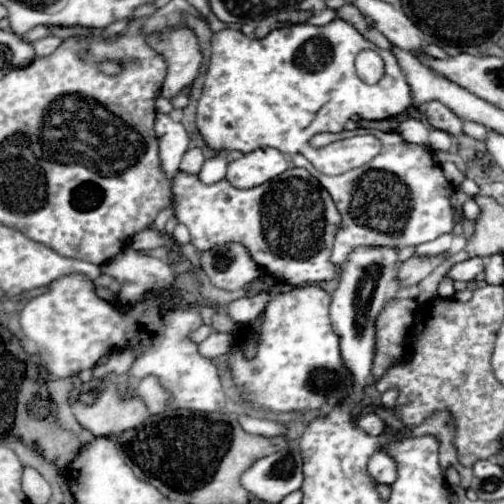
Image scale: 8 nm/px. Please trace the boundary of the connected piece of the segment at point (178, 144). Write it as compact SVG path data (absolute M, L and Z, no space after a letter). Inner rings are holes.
M157 115L155 133L159 139L159 155L165 175L171 179L179 171L181 157L189 149L189 135L179 121L173 121L169 115Z

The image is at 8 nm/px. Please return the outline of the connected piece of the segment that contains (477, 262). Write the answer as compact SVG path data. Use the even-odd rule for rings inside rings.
M473 257L473 259L467 259L459 265L455 265L447 275L455 281L465 281L467 283L467 281L477 279L483 273L483 269L485 269L485 259L483 257Z

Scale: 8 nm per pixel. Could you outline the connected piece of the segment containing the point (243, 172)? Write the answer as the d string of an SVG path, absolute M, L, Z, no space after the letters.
M257 149L229 163L227 181L239 189L257 187L289 169L289 159L277 149Z

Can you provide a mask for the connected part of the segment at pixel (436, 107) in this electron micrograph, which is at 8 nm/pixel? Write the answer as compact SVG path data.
M431 101L427 105L427 121L441 131L447 131L449 135L463 135L463 121L453 115L453 111L449 111L449 107L445 107L439 101Z

